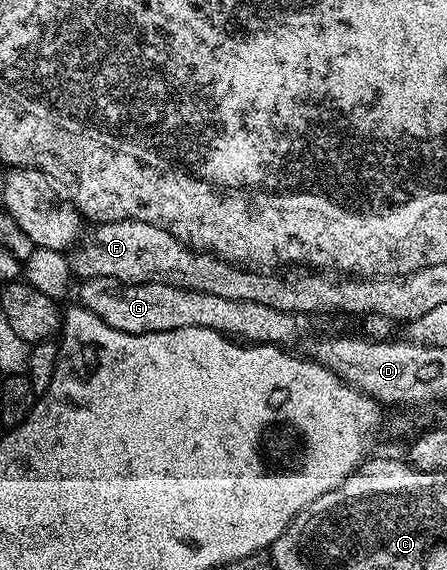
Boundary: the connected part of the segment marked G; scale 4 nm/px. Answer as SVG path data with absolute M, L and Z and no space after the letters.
M92 277L83 279L81 307L87 308L96 318L100 318L108 326L120 330L124 334L156 334L157 332L171 332L172 330L184 330L185 328L207 328L216 330L224 336L241 338L246 342L289 345L299 338L302 328L295 313L281 312L272 306L261 305L260 302L230 301L228 298L208 294L200 290L184 289L180 286L161 284L148 281L146 284L126 284L114 277Z

